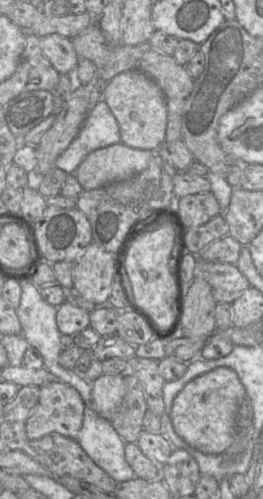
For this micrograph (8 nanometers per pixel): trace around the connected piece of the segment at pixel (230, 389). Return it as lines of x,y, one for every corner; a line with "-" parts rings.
217,367
204,373
189,381
175,397
170,412
174,430
203,453
223,453
234,441
237,413
245,397
245,388
233,369

